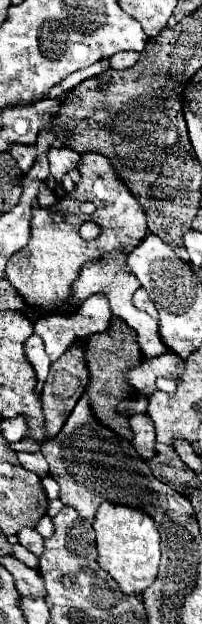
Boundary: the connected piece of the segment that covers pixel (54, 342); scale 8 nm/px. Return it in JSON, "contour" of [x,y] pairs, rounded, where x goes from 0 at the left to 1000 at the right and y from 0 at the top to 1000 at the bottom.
{"contour":[[[485,471],[436,478],[356,503],[257,503],[168,516],[168,532],[208,538],[228,567],[277,580],[376,542],[426,542],[455,532],[515,532],[545,516],[535,490],[485,490]]]}

